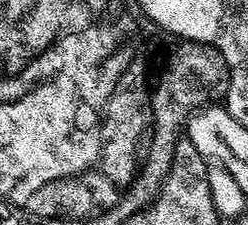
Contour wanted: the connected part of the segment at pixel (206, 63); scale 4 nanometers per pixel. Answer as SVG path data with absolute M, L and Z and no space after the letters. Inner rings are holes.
M183 43L180 46L180 49L168 59L163 78L153 85L151 94L153 132L149 137L151 150L145 154L145 160L150 165L167 165L167 161L173 163L175 144L181 139L189 118L208 103L222 102L227 95L229 70L218 49L194 43Z

